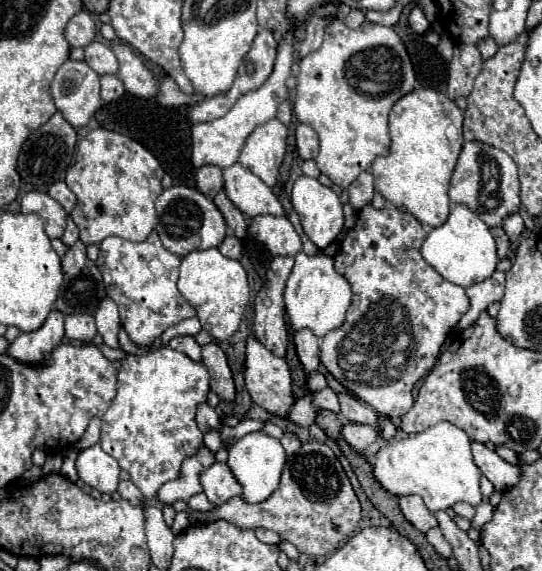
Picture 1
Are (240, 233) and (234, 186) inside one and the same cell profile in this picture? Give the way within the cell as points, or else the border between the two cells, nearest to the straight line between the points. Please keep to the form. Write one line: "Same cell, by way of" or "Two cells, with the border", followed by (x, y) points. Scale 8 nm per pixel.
Two cells, with the border (224, 190), (231, 203), (248, 220)

